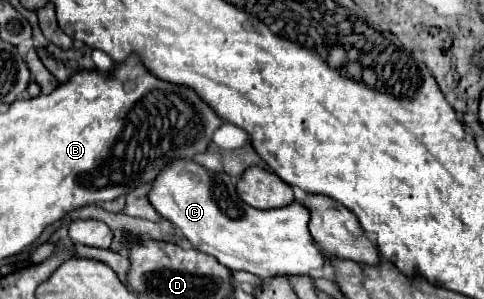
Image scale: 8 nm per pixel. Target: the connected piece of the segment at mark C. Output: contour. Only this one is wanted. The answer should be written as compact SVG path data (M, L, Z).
M194 160L172 162L152 180L148 202L174 224L182 236L200 252L214 256L228 270L246 270L262 280L274 276L308 274L322 268L326 258L314 246L308 232L310 212L292 202L288 208L258 210L244 204L226 172L212 172Z

